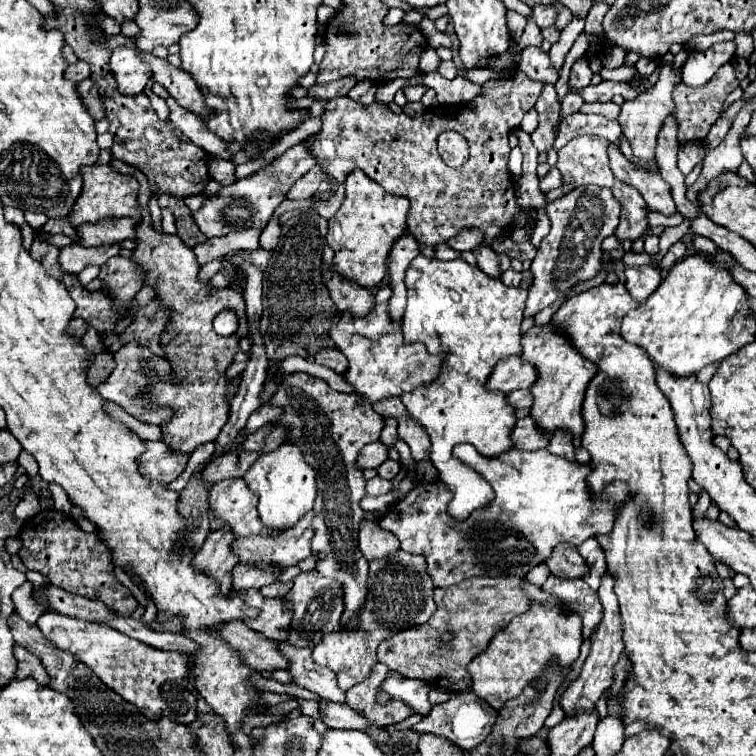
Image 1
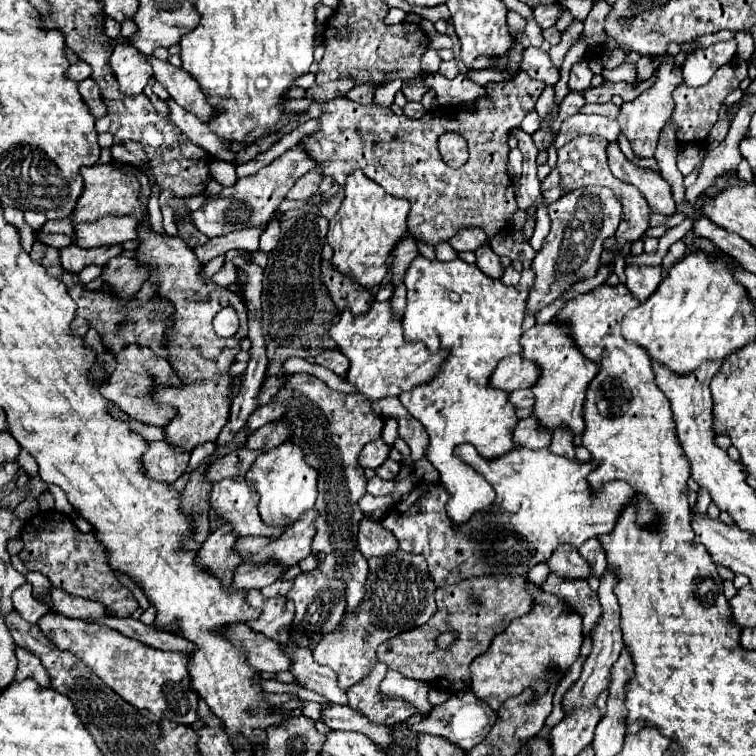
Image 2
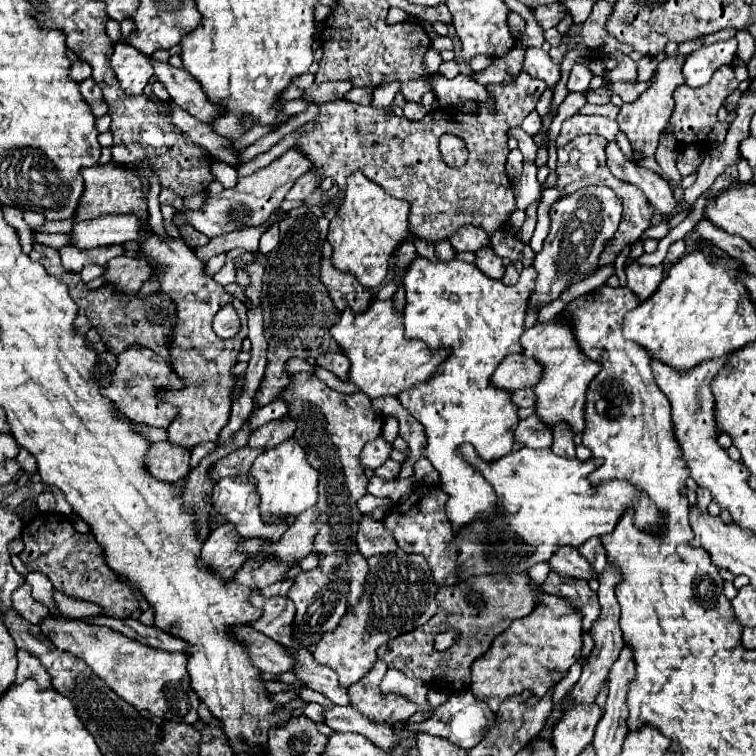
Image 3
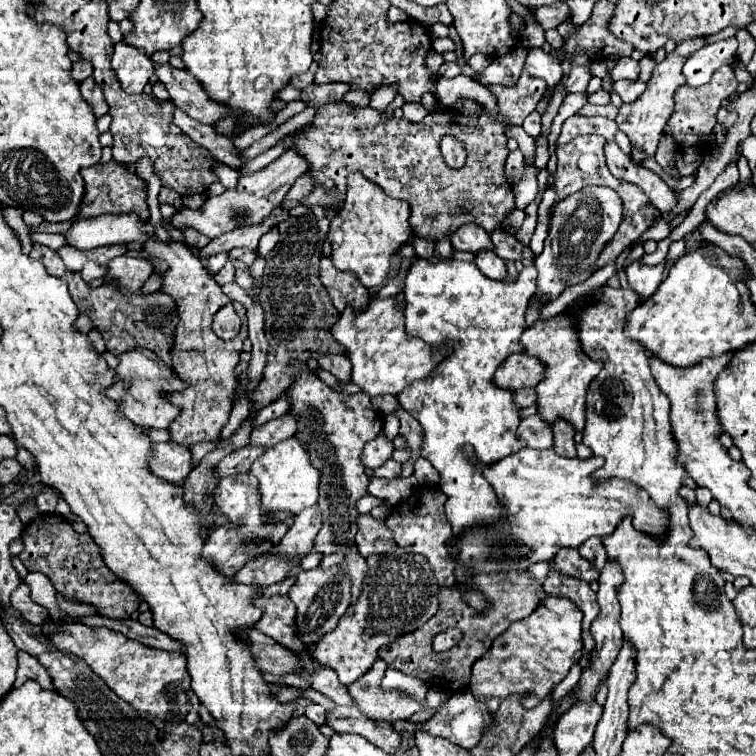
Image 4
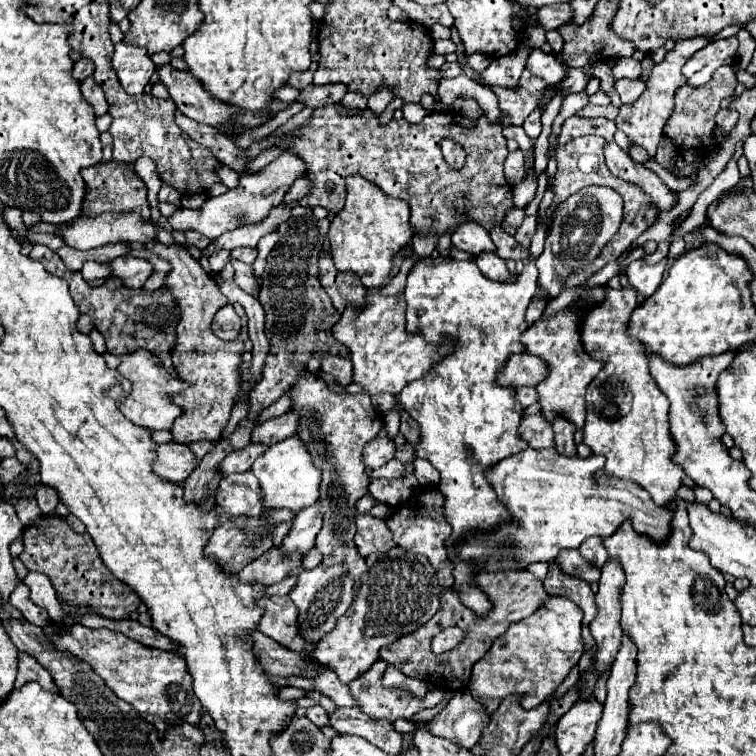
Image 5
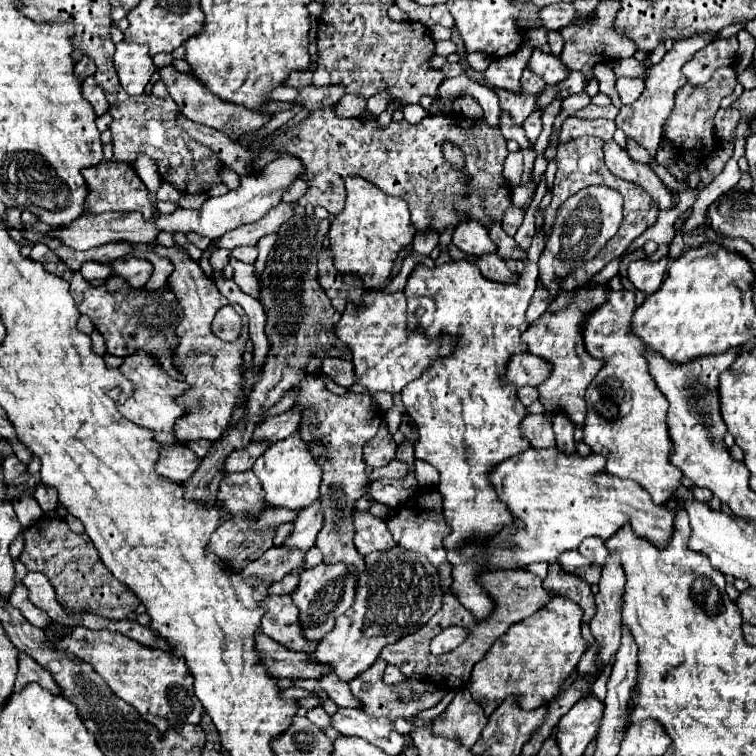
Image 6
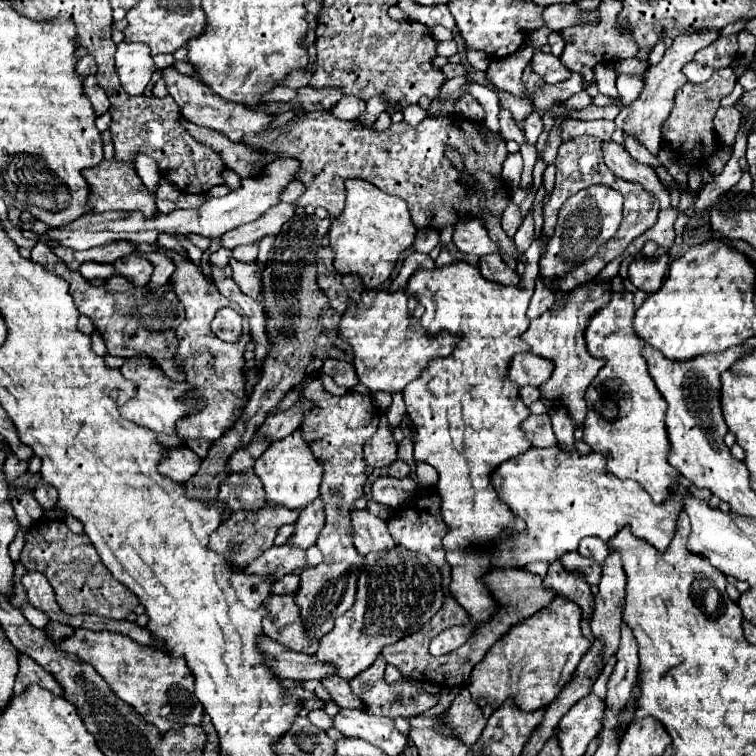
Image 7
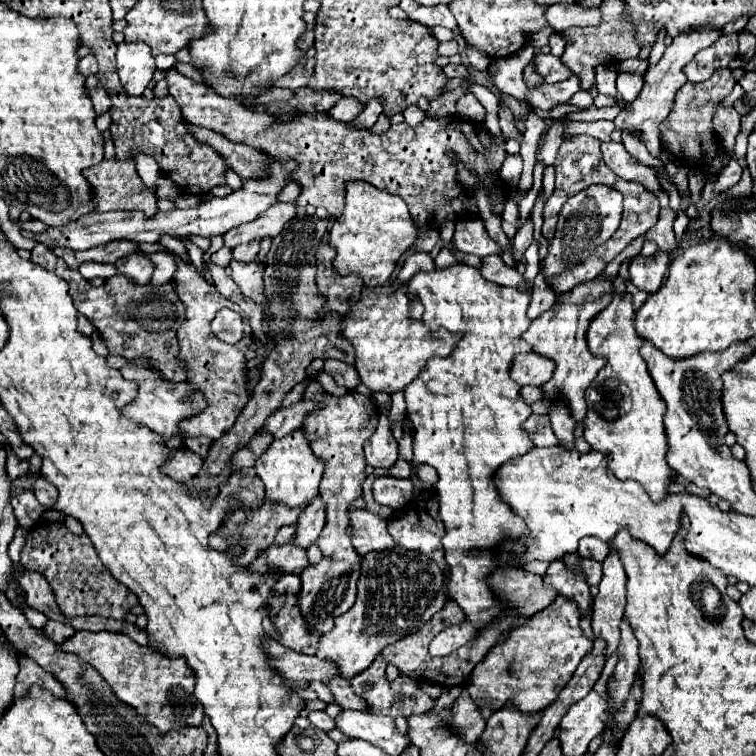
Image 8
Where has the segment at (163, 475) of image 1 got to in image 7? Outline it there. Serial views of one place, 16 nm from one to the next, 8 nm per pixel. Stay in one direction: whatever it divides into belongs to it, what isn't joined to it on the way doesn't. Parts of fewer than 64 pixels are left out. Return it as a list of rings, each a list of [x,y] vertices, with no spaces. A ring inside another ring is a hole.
[[[188,446],[164,448],[164,458],[158,464],[158,472],[174,482],[184,484],[198,470],[198,456]]]

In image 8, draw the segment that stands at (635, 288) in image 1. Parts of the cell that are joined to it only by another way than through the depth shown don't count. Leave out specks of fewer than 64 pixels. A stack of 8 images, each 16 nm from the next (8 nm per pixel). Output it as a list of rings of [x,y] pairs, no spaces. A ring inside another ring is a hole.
[[[640,254],[640,256],[632,258],[630,282],[642,292],[648,292],[648,294],[656,292],[664,280],[664,276],[666,276],[668,262],[670,262],[668,254],[664,254],[664,256],[656,254],[656,256],[648,256],[648,258]]]

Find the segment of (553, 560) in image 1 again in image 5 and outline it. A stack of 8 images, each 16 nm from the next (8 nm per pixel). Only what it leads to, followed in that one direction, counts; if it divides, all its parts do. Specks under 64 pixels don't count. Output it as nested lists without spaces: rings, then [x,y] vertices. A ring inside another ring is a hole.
[[[578,550],[560,552],[560,556],[556,556],[556,560],[552,564],[556,564],[560,568],[560,572],[582,578],[586,582],[598,582],[601,575],[601,570],[595,565],[592,568],[592,564],[588,560],[584,560]]]

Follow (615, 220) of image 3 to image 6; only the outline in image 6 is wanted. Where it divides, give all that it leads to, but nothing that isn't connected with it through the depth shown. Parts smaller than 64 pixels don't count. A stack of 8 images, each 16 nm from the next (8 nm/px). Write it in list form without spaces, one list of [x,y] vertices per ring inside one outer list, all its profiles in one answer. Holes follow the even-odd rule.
[[[588,186],[576,194],[572,194],[556,212],[556,222],[552,226],[550,236],[546,236],[544,252],[538,260],[538,282],[552,296],[562,292],[562,282],[574,270],[582,268],[590,260],[594,260],[600,248],[618,232],[622,222],[622,196],[608,186]]]

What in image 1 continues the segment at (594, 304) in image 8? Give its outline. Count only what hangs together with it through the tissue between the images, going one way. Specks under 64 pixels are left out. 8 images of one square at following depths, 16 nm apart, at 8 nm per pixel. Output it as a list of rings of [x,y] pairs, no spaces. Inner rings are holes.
[[[532,326],[522,336],[522,354],[520,358],[524,362],[534,364],[538,378],[532,384],[530,392],[534,396],[534,404],[530,408],[530,418],[536,420],[536,426],[544,434],[554,434],[556,430],[568,432],[574,438],[582,436],[584,422],[582,422],[582,400],[586,384],[596,374],[596,364],[582,358],[578,352],[574,352],[566,336],[556,332],[556,328],[550,326]]]

